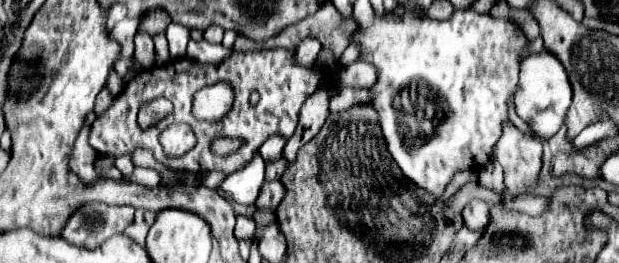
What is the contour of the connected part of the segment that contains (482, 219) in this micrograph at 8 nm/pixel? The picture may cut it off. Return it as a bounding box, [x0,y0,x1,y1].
[463,199,489,229]

